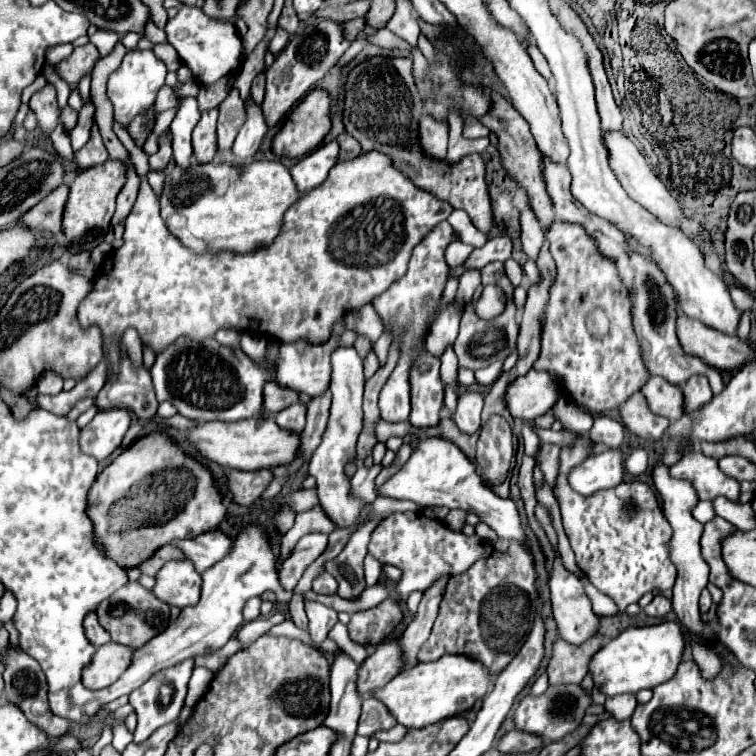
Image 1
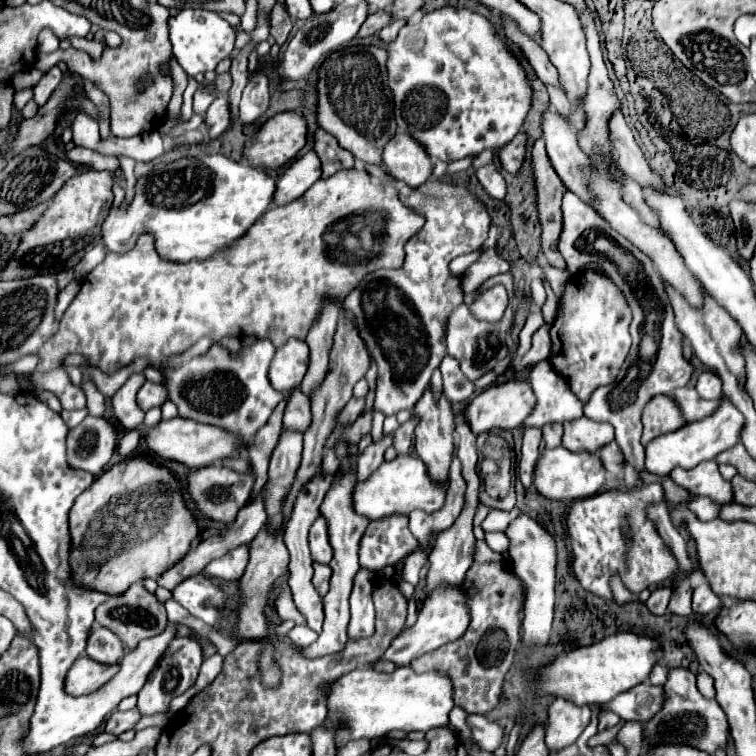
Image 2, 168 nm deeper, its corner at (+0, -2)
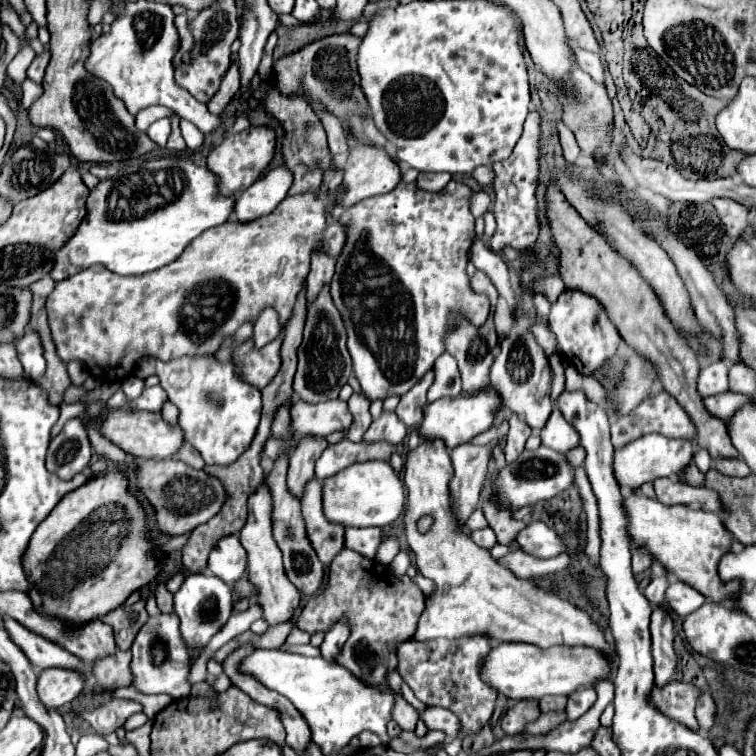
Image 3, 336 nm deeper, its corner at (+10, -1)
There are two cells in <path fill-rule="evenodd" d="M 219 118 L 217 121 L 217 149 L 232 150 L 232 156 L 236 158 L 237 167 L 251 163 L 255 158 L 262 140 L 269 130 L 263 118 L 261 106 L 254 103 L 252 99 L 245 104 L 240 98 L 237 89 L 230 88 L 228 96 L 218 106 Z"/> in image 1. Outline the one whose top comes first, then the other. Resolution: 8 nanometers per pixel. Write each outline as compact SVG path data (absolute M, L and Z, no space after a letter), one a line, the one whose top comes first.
M230 88L228 96L218 106L217 149L231 150L238 131L246 123L246 104L237 89Z
M252 99L246 103L247 120L236 135L232 145L232 156L236 158L237 167L251 163L255 158L262 140L269 130L263 118L261 106L254 103Z

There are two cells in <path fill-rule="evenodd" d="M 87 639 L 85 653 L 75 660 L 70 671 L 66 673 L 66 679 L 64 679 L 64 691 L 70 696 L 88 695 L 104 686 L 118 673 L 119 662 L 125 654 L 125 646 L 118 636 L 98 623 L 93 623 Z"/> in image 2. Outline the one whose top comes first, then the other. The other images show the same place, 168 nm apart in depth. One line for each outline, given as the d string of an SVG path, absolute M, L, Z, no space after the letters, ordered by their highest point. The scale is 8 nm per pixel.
M93 623L87 638L85 655L91 660L97 660L101 664L119 664L125 654L123 642L115 636L114 632Z
M83 654L71 665L64 679L64 691L70 696L88 695L118 673L119 664L101 664Z

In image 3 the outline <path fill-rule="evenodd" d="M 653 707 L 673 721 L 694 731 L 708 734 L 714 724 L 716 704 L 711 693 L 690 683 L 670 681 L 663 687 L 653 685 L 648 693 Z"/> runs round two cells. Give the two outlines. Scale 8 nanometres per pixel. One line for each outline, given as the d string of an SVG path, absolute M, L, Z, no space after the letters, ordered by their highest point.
M673 680L662 688L654 684L648 693L648 700L664 716L699 731L695 708L701 692L702 690L693 684Z
M702 691L696 702L695 716L699 723L699 731L703 734L708 734L713 727L715 712L716 704L711 693Z

